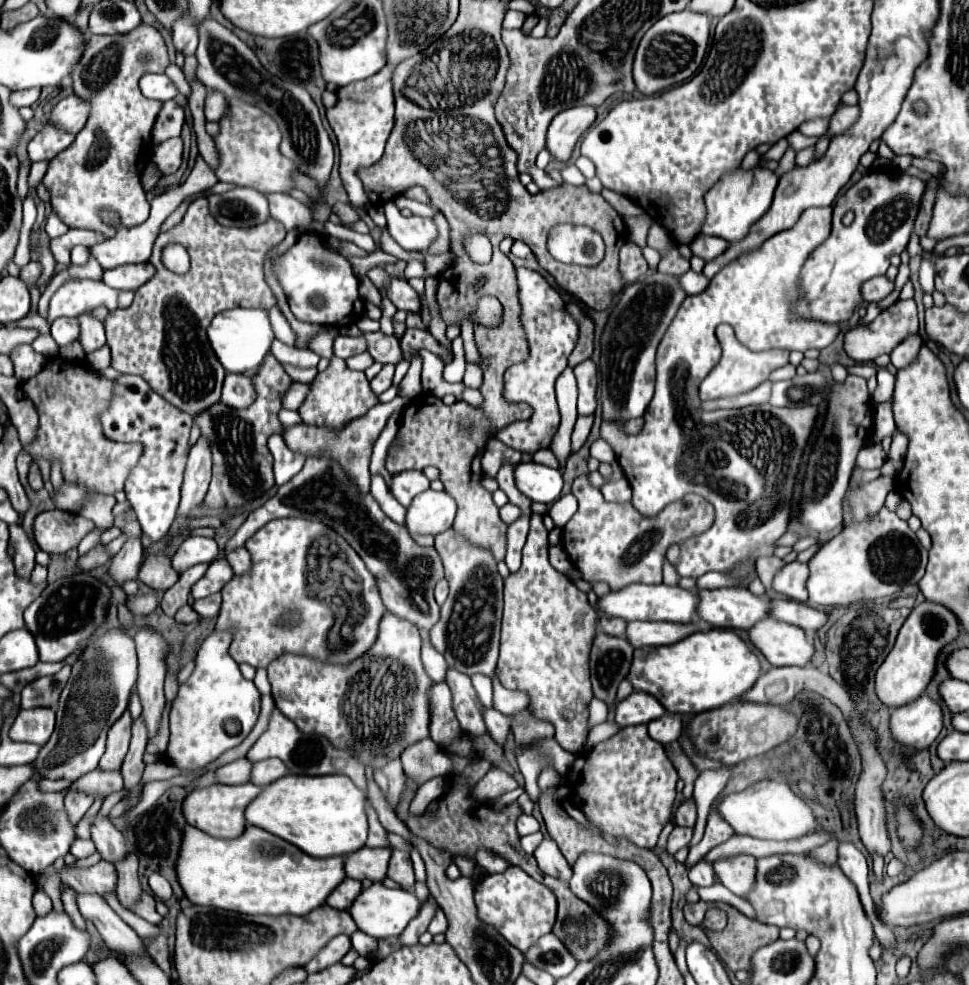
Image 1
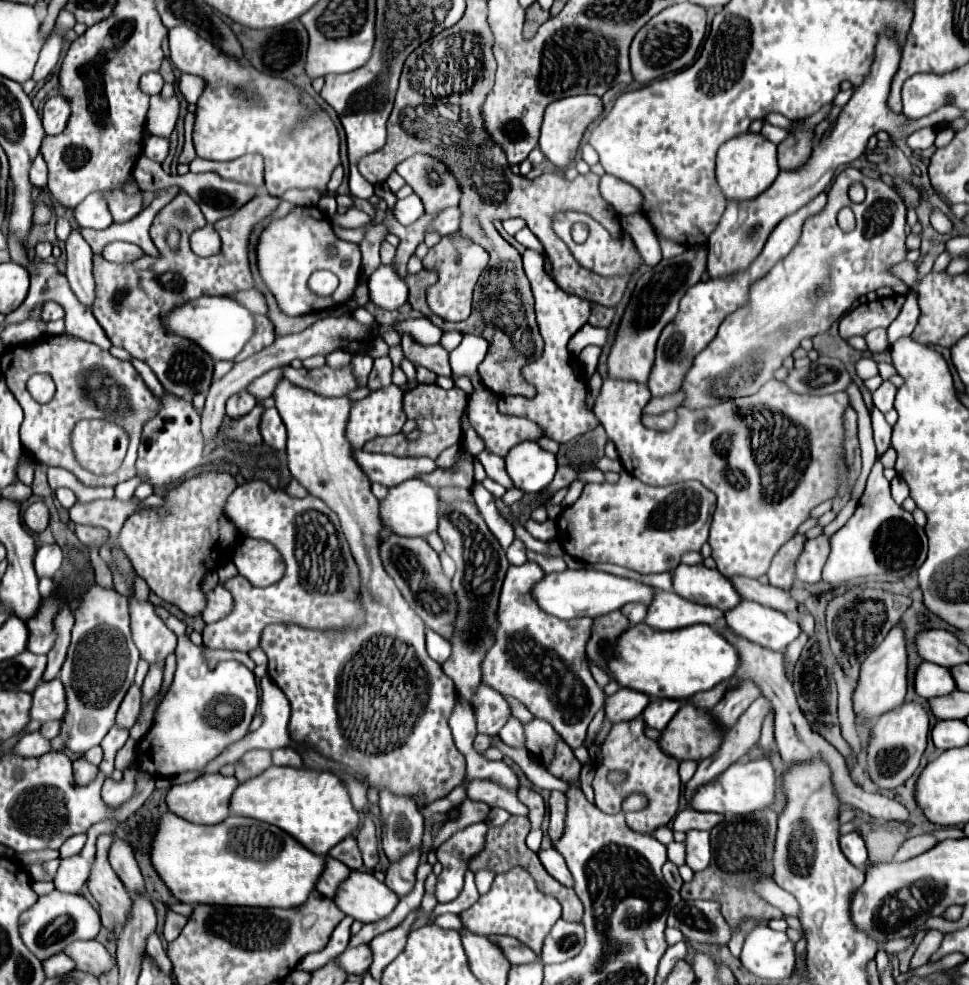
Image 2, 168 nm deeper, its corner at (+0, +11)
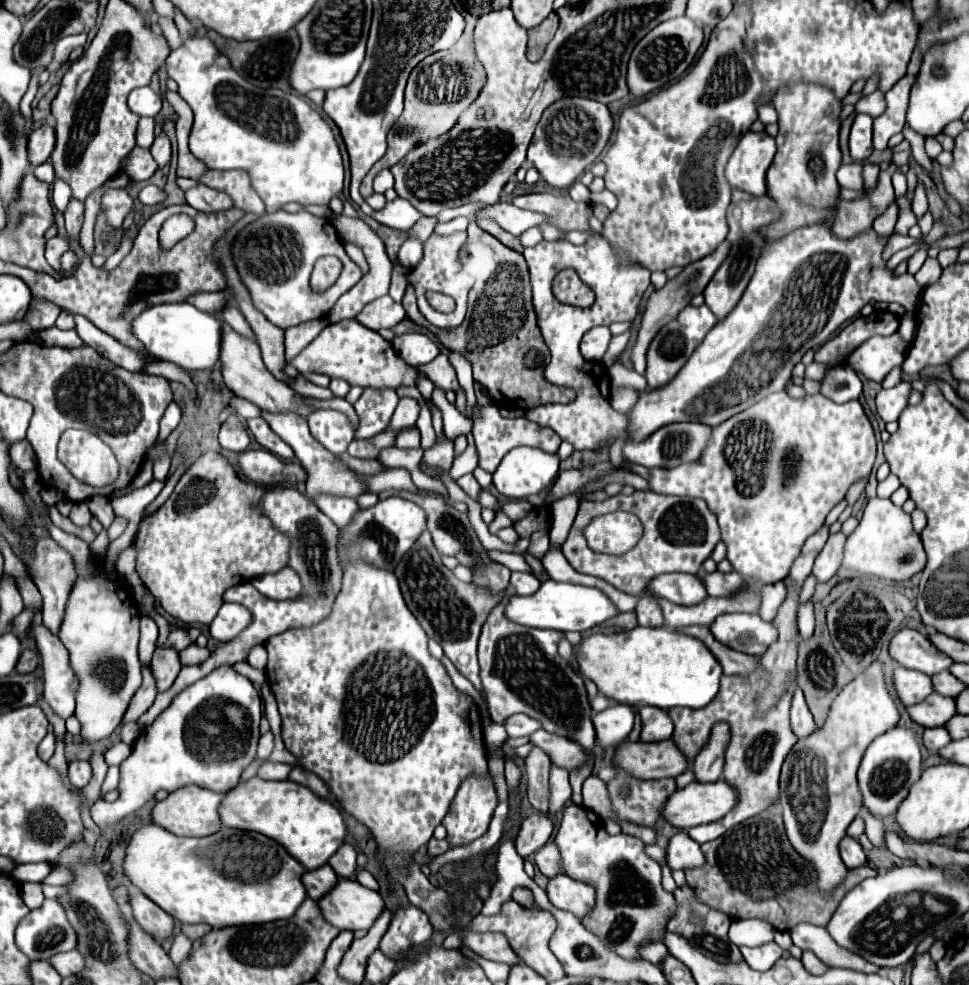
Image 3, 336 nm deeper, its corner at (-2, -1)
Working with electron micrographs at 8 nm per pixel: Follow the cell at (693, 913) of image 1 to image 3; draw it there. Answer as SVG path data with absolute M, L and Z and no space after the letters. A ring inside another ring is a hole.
M762 812L748 818L718 840L702 844L702 852L706 858L704 866L684 870L686 882L698 898L708 906L726 912L730 918L760 918L780 932L786 932L800 922L826 926L836 904L844 898L844 892L852 890L862 878L878 874L864 864L848 870L846 880L840 888L834 888L832 894L818 892L816 870L790 846L782 818L776 812Z

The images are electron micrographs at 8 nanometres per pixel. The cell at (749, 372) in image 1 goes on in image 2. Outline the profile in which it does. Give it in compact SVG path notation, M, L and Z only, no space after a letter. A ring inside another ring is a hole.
M856 168L842 170L828 192L828 204L826 204L824 212L820 216L812 216L812 218L808 218L808 222L804 222L802 238L796 244L796 248L784 260L780 260L772 268L772 272L768 272L768 276L764 276L762 280L756 280L756 284L752 284L748 304L744 308L728 314L724 318L724 322L720 324L716 338L706 348L706 352L700 352L700 356L696 356L696 360L684 380L684 388L682 388L688 394L684 406L704 408L704 406L716 404L716 400L752 396L756 390L760 390L772 378L772 372L782 366L782 360L788 358L800 346L802 338L814 338L816 334L828 330L836 320L840 320L850 310L852 302L858 300L860 296L864 296L872 290L878 290L882 286L894 288L896 294L906 294L908 286L904 282L896 280L888 272L888 268L892 264L902 262L906 256L904 228L906 228L906 206L894 186L882 182L880 178L874 180L870 176L864 176ZM852 182L862 182L866 188L866 200L862 204L852 204L848 200L848 186ZM844 206L850 206L856 214L856 228L852 232L840 230L840 226L836 222L836 214Z

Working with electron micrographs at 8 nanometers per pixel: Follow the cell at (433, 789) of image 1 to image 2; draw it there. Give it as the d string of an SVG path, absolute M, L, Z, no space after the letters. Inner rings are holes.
M348 836L344 838L340 844L336 844L330 852L328 852L330 858L336 858L340 862L344 862L348 868L352 870L360 870L362 868L362 852L358 848L358 842L356 838Z

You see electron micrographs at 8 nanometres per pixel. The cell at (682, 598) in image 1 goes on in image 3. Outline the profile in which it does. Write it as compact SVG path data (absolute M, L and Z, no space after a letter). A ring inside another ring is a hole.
M554 580L542 582L540 590L532 596L518 596L518 594L510 596L508 604L504 606L504 616L514 624L522 624L530 628L550 628L550 630L560 630L560 632L568 632L568 630L584 632L596 624L602 624L604 620L616 614L618 610L600 590L588 588L588 586L566 584L566 582L554 582Z

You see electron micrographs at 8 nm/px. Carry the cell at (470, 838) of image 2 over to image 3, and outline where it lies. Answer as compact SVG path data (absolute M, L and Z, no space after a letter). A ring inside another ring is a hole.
M430 838L428 842L428 854L432 857L443 854L444 852L448 851L448 842L446 839L444 840L436 840L436 838Z

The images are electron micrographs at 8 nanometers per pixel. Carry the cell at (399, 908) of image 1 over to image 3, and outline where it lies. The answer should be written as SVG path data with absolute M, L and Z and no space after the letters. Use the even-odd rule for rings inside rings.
M340 878L338 884L318 900L326 922L338 930L368 930L386 908L376 890L364 888L352 878Z

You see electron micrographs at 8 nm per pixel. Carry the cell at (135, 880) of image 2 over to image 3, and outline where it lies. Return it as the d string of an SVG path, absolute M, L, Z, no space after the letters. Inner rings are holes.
M132 892L130 904L134 910L134 920L154 940L164 942L166 938L170 938L174 934L172 916L168 916L160 906L156 906L152 900L148 900L142 892Z

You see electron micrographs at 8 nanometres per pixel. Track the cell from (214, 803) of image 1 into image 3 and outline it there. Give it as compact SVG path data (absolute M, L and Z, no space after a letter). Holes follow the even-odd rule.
M200 786L178 788L170 792L164 800L156 802L156 806L152 808L152 822L178 836L210 836L218 832L222 826L220 816L218 816L218 804L222 802L222 796L224 794L206 790Z

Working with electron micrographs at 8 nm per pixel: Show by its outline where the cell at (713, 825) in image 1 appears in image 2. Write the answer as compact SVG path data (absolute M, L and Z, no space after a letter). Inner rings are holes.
M672 842L672 844L668 844L668 860L672 860L676 866L686 864L684 842Z

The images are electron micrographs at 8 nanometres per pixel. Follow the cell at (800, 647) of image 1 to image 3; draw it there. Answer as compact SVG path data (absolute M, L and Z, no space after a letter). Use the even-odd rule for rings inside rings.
M722 614L710 624L710 632L718 642L750 656L762 656L776 640L776 628L758 614Z

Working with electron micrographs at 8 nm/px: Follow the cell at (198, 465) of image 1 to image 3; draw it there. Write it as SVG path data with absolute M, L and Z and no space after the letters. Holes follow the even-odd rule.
M342 320L338 324L328 324L290 364L302 374L318 372L330 378L342 378L352 386L362 388L398 388L398 386L416 386L422 376L418 368L408 366L392 344L384 340L378 332L362 326L356 320Z

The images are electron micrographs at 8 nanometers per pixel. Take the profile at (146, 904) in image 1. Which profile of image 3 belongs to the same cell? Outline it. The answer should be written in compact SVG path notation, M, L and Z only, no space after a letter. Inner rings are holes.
M176 934L174 936L174 942L172 942L172 948L170 948L172 962L176 966L180 966L184 960L188 960L190 950L192 950L192 940L188 940L184 934Z

